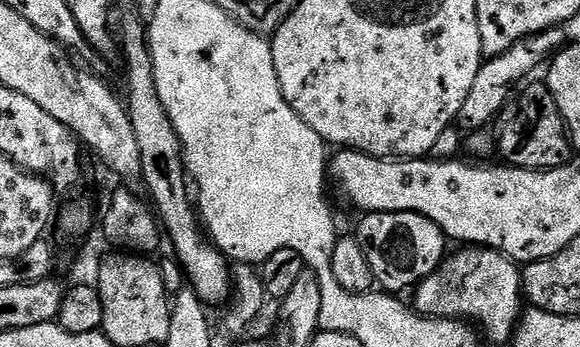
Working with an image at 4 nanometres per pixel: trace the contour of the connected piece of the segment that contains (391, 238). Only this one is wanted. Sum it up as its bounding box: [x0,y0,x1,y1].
[354,212,446,292]

